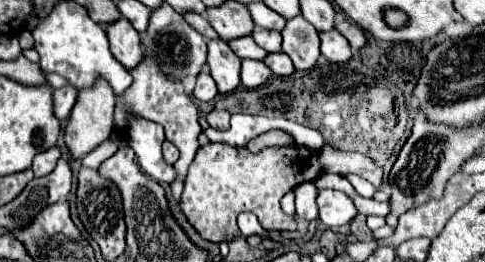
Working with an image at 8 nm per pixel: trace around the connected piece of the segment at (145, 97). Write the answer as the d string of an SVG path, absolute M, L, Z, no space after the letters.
M146 57L136 69L132 69L132 77L134 77L134 83L130 85L130 89L124 91L122 97L118 97L118 103L116 103L116 113L114 113L116 127L120 131L124 131L124 121L128 119L128 115L138 115L142 119L160 123L164 127L166 139L172 141L178 147L178 151L180 151L180 159L174 165L174 169L178 171L178 181L172 183L172 195L174 195L174 199L180 205L184 175L186 175L188 165L192 163L192 159L194 159L194 155L196 155L196 151L200 147L198 145L198 135L200 135L202 127L198 123L198 109L194 107L192 99L184 93L182 83L170 81L166 75L162 75L152 57Z

